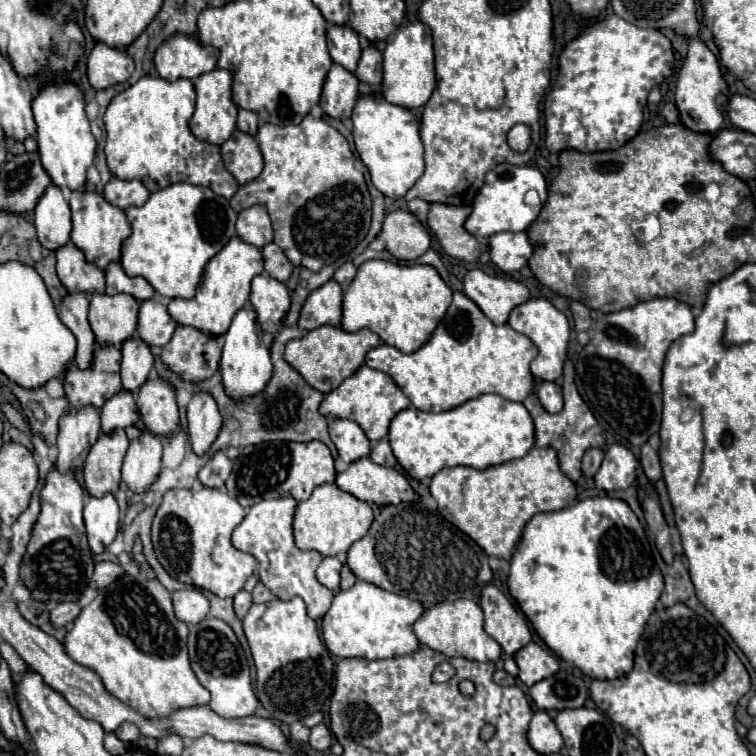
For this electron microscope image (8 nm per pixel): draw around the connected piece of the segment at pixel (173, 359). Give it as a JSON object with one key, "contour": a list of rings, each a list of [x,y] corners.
{"contour":[[[179,325],[161,351],[161,361],[185,381],[205,381],[219,371],[221,349],[215,337]]]}

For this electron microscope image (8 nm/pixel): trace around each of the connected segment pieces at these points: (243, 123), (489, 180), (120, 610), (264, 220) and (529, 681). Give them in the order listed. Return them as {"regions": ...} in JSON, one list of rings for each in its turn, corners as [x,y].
{"regions":[[[[239,109],[239,117],[237,117],[237,129],[243,131],[243,133],[249,133],[249,135],[257,135],[257,129],[259,129],[259,119],[253,111],[245,111],[245,109]]],[[[501,163],[485,175],[485,185],[473,199],[473,211],[465,223],[465,229],[479,239],[487,239],[501,231],[527,231],[529,225],[539,217],[545,199],[547,183],[539,169]]],[[[139,541],[133,547],[133,555],[135,561],[141,565],[139,571],[117,579],[107,589],[101,589],[99,597],[95,597],[87,607],[81,609],[73,629],[65,637],[65,651],[79,665],[93,669],[101,677],[105,689],[113,693],[113,697],[125,701],[125,705],[137,709],[137,713],[141,713],[143,717],[169,717],[169,713],[175,713],[177,709],[207,705],[209,691],[197,681],[189,665],[187,655],[189,629],[175,617],[171,593],[159,585],[155,573],[145,565]]],[[[251,207],[239,213],[237,219],[237,235],[259,249],[269,245],[273,241],[273,229],[271,219],[263,207]]],[[[529,643],[523,649],[519,649],[515,653],[515,661],[519,665],[519,679],[527,687],[559,671],[557,657],[551,651],[539,647],[537,643]]]]}

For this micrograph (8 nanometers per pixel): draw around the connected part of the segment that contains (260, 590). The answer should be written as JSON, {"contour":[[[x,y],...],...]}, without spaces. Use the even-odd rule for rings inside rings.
{"contour":[[[257,583],[257,587],[253,589],[253,603],[267,603],[273,599],[275,599],[275,595],[263,583]]]}

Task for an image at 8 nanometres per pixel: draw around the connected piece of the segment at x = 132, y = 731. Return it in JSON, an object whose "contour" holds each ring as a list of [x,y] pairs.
{"contour":[[[125,721],[125,723],[115,731],[115,735],[117,735],[121,741],[125,741],[125,743],[133,743],[133,741],[139,739],[139,729],[137,729],[137,725]]]}

